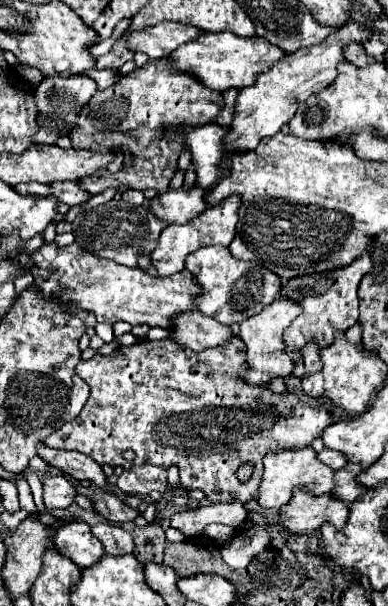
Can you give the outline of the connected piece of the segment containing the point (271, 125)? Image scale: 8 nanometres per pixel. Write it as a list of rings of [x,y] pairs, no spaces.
[[[349,21],[347,25],[339,27],[333,35],[329,35],[329,39],[325,39],[325,43],[319,43],[317,47],[297,49],[295,53],[289,53],[289,55],[285,55],[285,59],[271,65],[265,73],[257,75],[255,85],[243,87],[237,95],[233,121],[223,139],[225,151],[253,151],[263,137],[271,137],[271,135],[279,133],[279,129],[283,125],[287,125],[289,119],[293,117],[293,111],[297,109],[299,101],[305,101],[309,95],[313,95],[313,93],[329,87],[329,83],[333,83],[333,79],[337,77],[335,63],[343,61],[341,53],[343,53],[345,43],[351,43],[351,41],[361,43],[369,37],[369,33],[371,33],[371,29]]]

